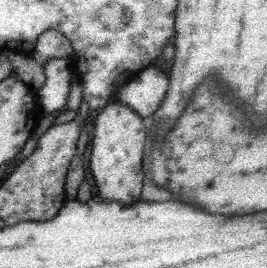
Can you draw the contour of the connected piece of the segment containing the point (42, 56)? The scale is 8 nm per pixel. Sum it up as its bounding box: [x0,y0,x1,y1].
[32,29,74,65]

